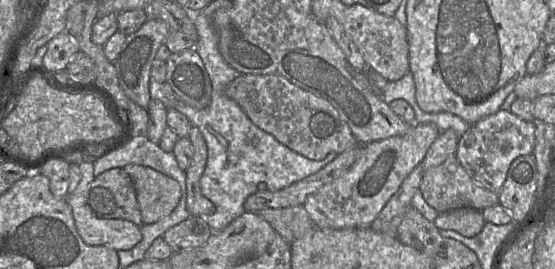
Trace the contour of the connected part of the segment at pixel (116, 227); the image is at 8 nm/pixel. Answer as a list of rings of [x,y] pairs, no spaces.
[[[93,163],[78,165],[81,179],[77,188],[64,199],[70,206],[76,229],[89,246],[105,246],[118,250],[130,250],[142,239],[139,226],[124,219],[102,219],[92,215],[85,205],[85,191],[95,178]]]

